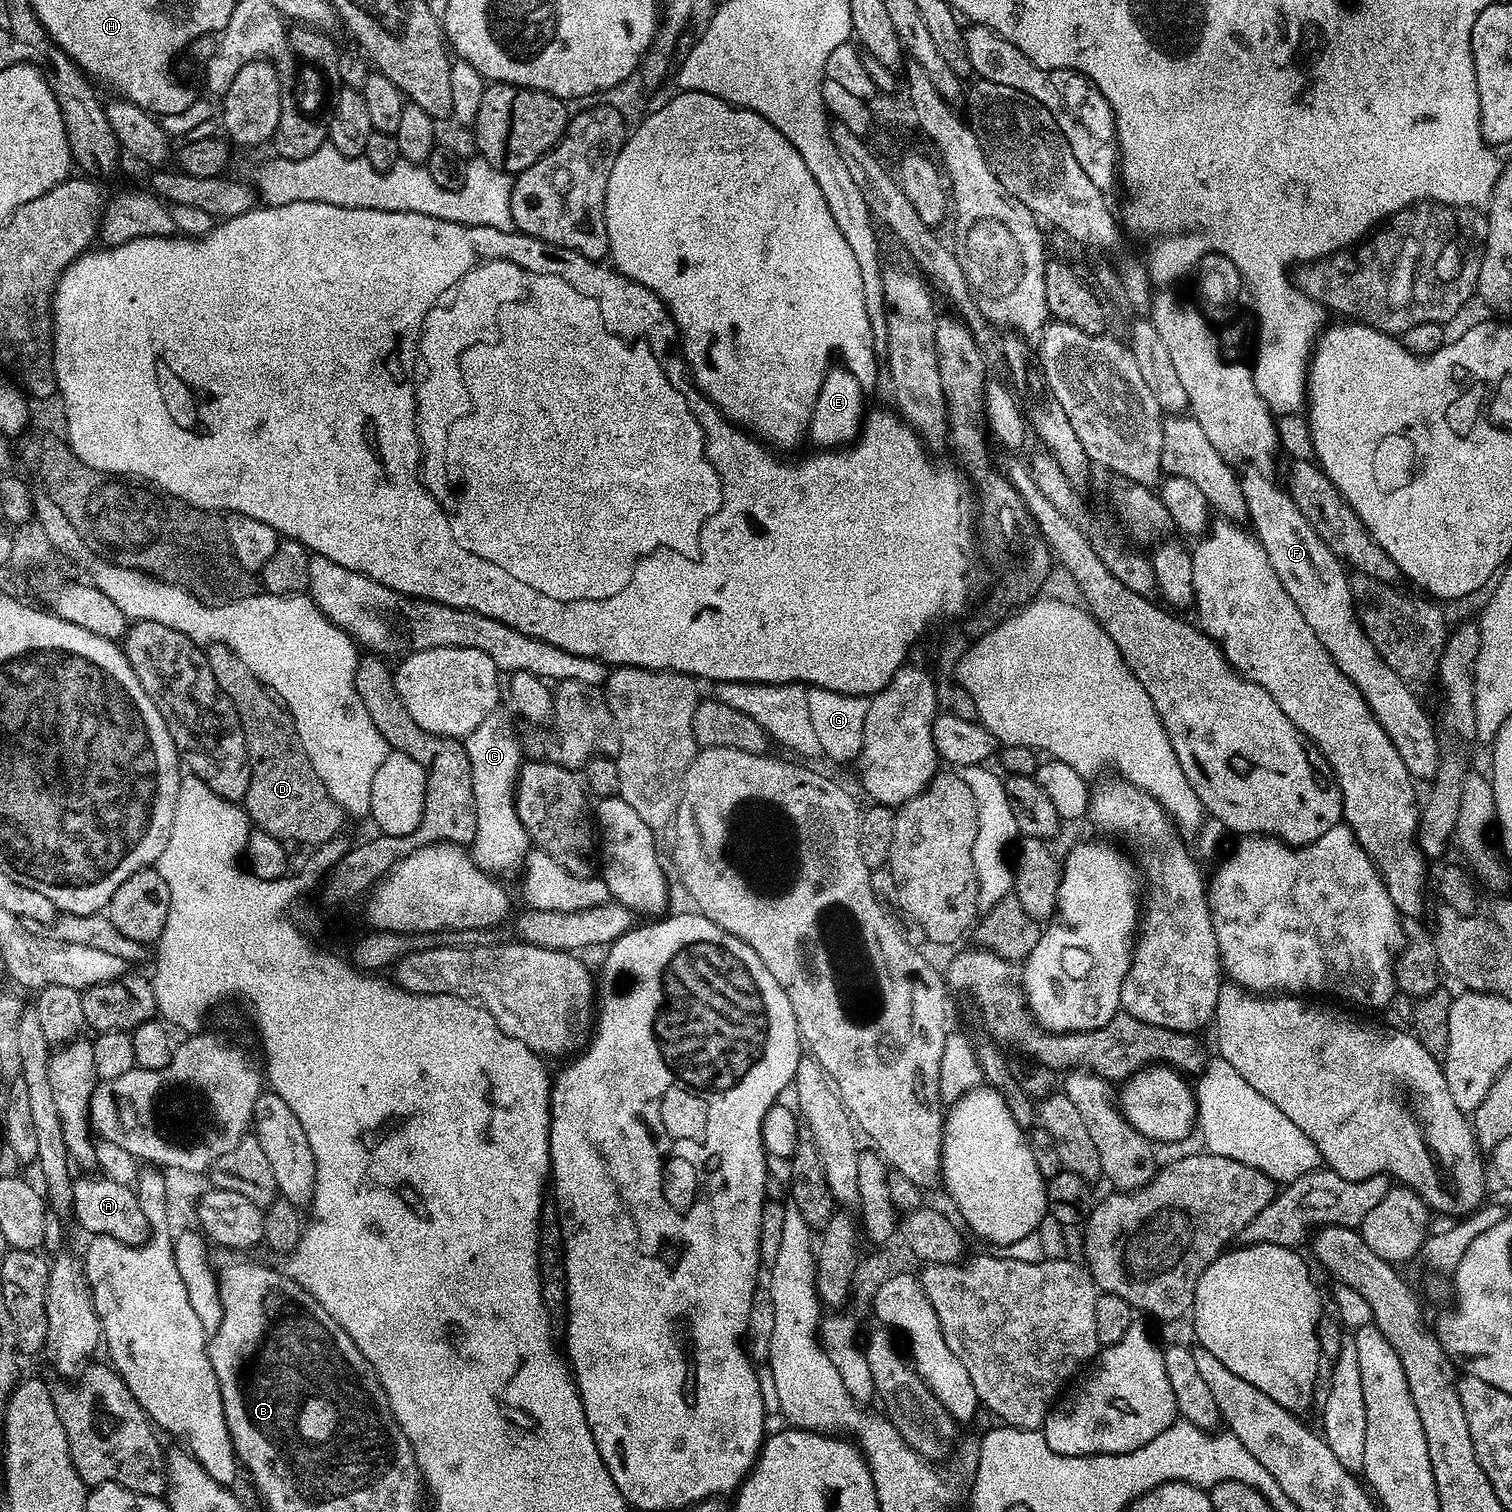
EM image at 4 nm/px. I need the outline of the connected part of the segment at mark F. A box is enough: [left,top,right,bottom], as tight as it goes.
[1239,467,1442,781]

